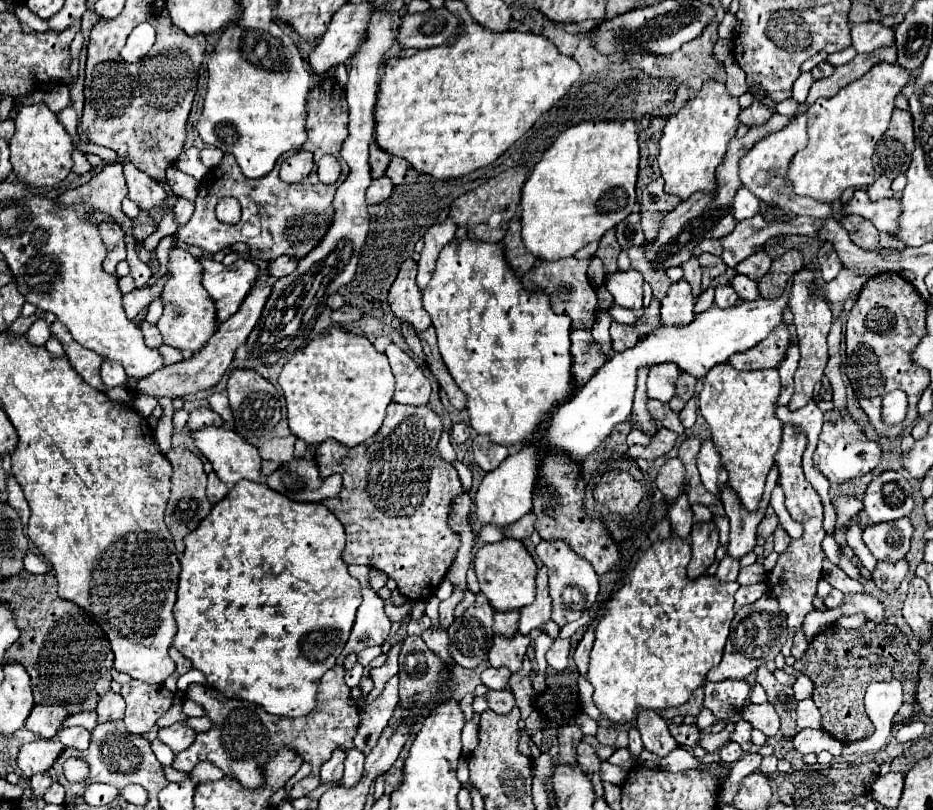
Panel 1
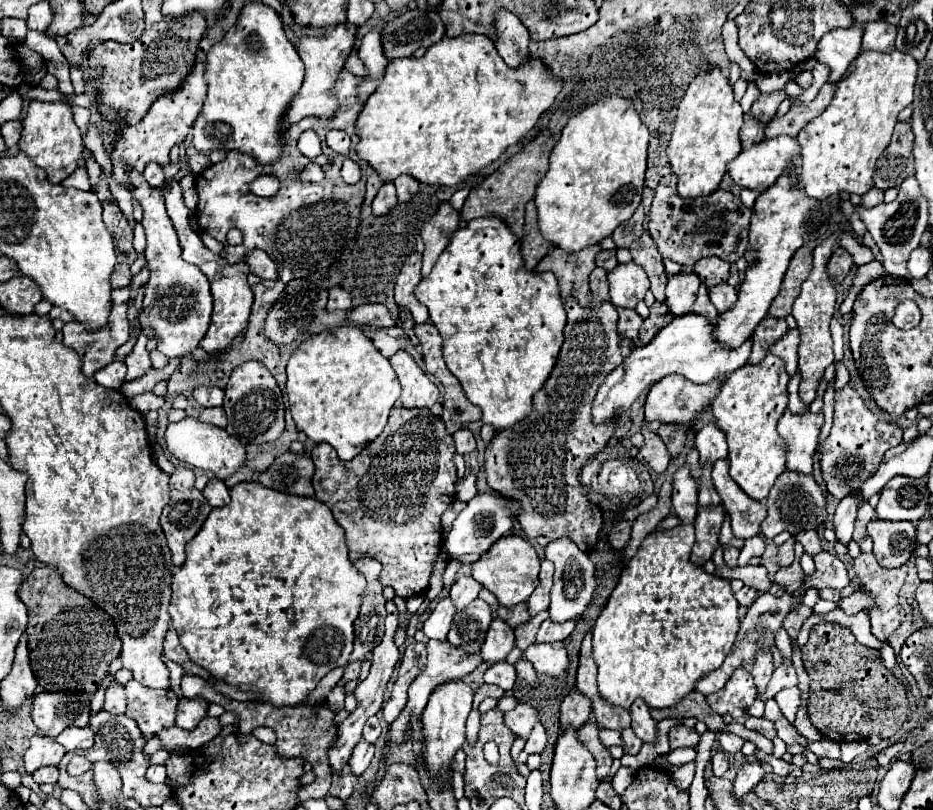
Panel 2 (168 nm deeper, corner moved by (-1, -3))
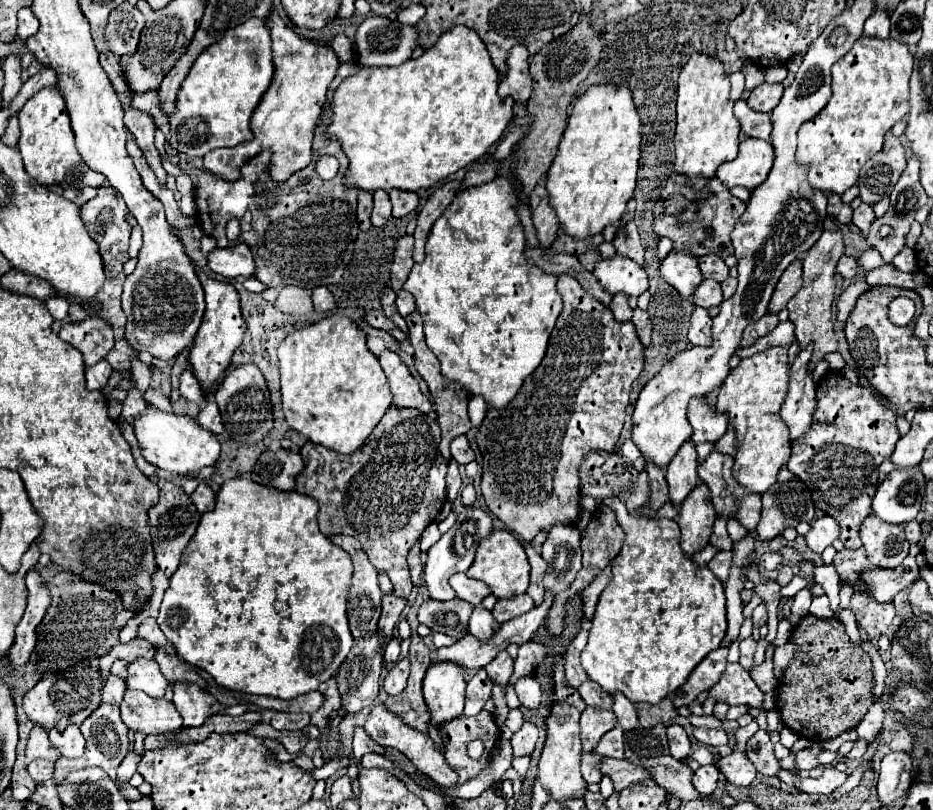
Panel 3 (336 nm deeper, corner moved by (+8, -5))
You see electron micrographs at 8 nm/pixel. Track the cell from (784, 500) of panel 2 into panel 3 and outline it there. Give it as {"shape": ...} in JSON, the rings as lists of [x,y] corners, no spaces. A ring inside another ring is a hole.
{"shape":[[[783,467],[777,475],[777,483],[771,485],[765,493],[763,493],[763,513],[761,513],[761,521],[757,525],[757,539],[759,541],[769,541],[777,535],[781,535],[787,527],[797,527],[801,521],[813,523],[815,521],[815,505],[811,499],[811,491],[805,487],[805,483],[801,479],[797,479],[787,467]]]}

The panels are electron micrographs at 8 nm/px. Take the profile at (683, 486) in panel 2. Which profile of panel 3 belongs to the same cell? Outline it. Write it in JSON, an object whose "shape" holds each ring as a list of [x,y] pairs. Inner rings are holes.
{"shape":[[[687,441],[671,459],[665,469],[665,479],[669,483],[669,499],[679,507],[697,485],[697,453],[691,441]]]}

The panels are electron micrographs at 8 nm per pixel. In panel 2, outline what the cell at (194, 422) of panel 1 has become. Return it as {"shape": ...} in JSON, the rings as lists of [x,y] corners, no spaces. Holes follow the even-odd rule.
{"shape":[[[212,407],[212,409],[204,409],[200,413],[200,421],[204,423],[212,423],[218,427],[226,427],[226,413],[222,407]]]}

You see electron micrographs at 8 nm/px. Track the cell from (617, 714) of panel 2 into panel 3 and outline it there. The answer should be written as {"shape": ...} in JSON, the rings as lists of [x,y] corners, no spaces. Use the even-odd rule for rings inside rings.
{"shape":[[[587,679],[577,691],[589,707],[597,707],[597,709],[605,709],[605,711],[613,707],[613,697],[605,689],[601,689],[599,683],[593,683]]]}

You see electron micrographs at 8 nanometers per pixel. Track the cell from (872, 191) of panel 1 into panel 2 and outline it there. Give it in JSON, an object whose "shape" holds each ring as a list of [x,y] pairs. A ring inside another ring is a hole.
{"shape":[[[872,187],[866,195],[862,195],[862,207],[876,207],[878,203],[882,203],[884,201],[884,191],[882,189],[876,189],[876,187]]]}

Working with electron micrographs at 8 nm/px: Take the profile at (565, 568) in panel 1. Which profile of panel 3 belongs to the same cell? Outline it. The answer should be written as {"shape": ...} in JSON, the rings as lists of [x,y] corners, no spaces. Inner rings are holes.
{"shape":[[[553,525],[543,543],[543,559],[549,563],[545,571],[545,591],[559,595],[569,589],[577,571],[581,569],[581,533],[571,525]]]}

